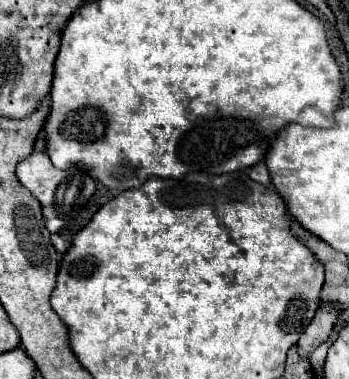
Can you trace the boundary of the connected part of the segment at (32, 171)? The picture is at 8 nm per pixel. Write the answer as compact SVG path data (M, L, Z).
M34 151L26 159L22 159L16 167L16 175L18 175L20 183L26 189L30 189L32 195L40 201L46 229L50 233L58 233L66 223L70 223L78 215L80 205L86 205L86 201L96 191L96 181L86 169L82 169L82 167L70 167L66 171L58 169L52 165L46 151Z

